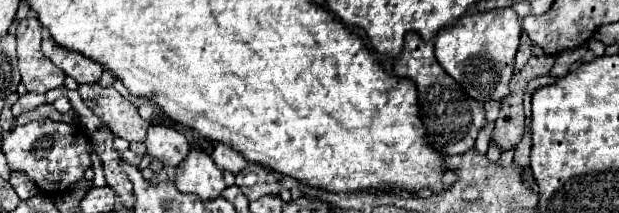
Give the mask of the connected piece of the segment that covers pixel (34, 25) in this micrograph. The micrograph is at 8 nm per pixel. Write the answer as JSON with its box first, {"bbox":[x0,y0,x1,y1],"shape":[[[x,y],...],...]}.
{"bbox":[17,16,65,94],"shape":[[[27,16],[25,20],[19,22],[17,26],[17,58],[19,58],[19,72],[21,72],[21,82],[25,84],[27,92],[37,92],[45,94],[51,88],[63,86],[65,74],[41,52],[41,24],[35,16]]]}

